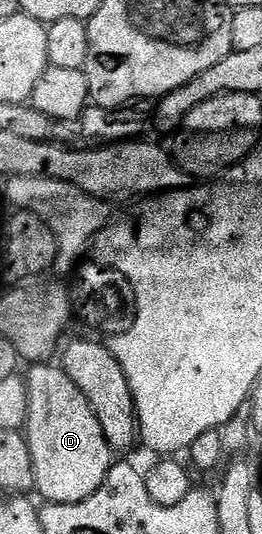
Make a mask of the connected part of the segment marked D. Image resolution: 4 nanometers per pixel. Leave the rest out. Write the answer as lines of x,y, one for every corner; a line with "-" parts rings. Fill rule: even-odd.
46,362
32,365
28,370
30,372
27,372
25,376
25,385
27,386
29,409
23,435
31,450
36,495
41,495
42,501
51,504
78,504
91,498
91,494
95,494
95,490
103,486
109,469
115,463
115,453
103,434
103,426
99,426
99,418
95,418
95,410
91,410
87,398
79,394
75,382
67,378
62,368

